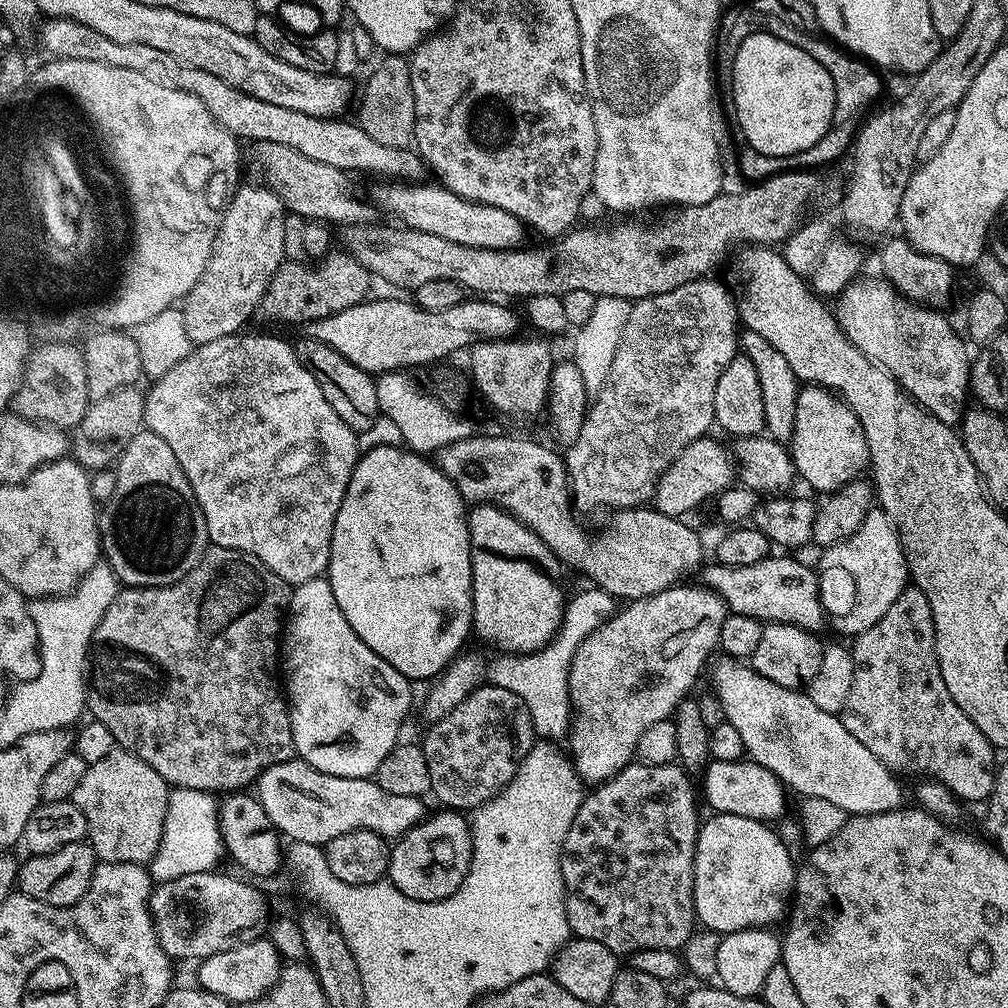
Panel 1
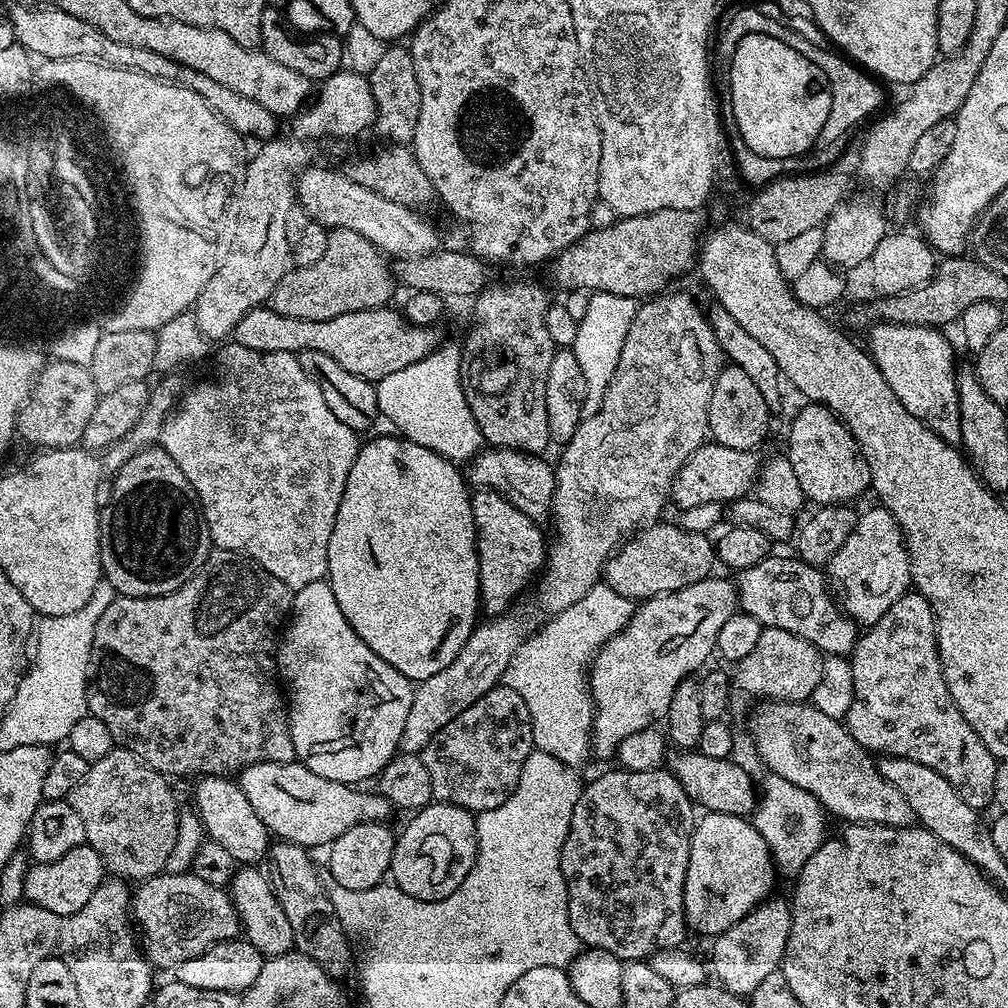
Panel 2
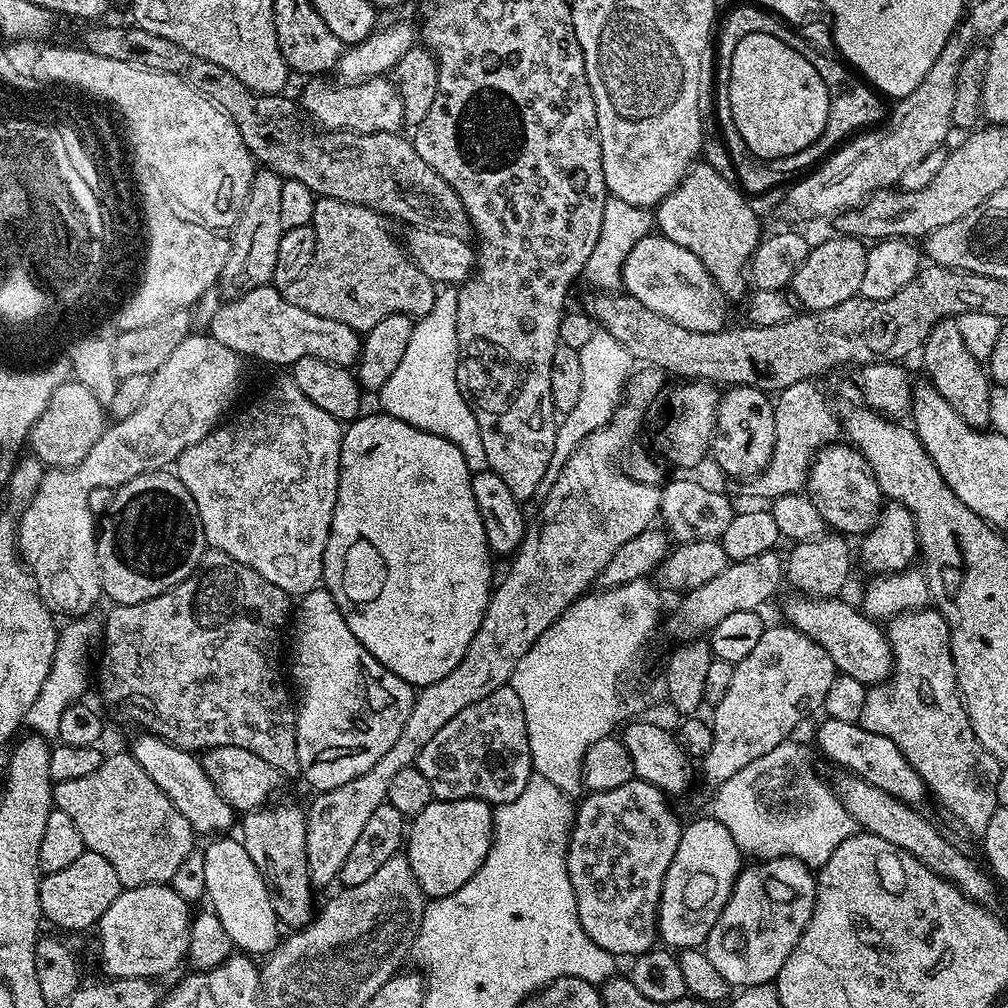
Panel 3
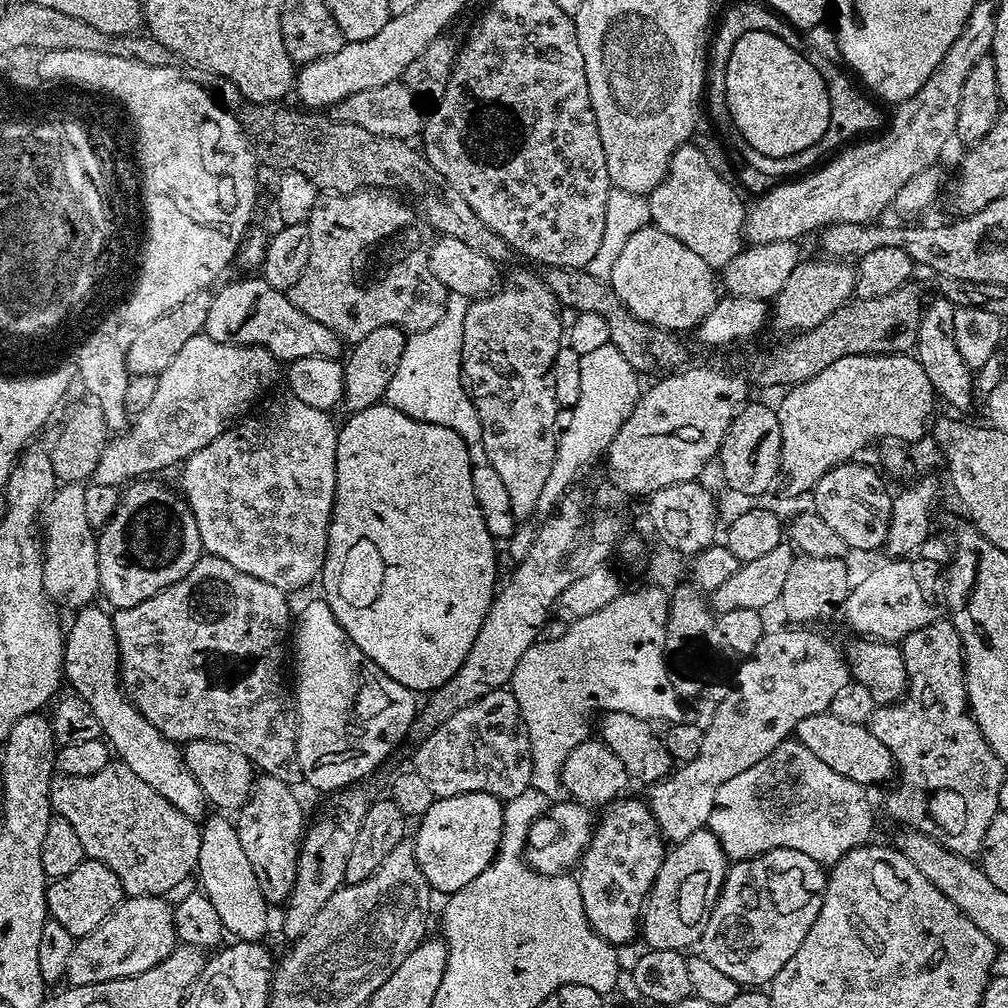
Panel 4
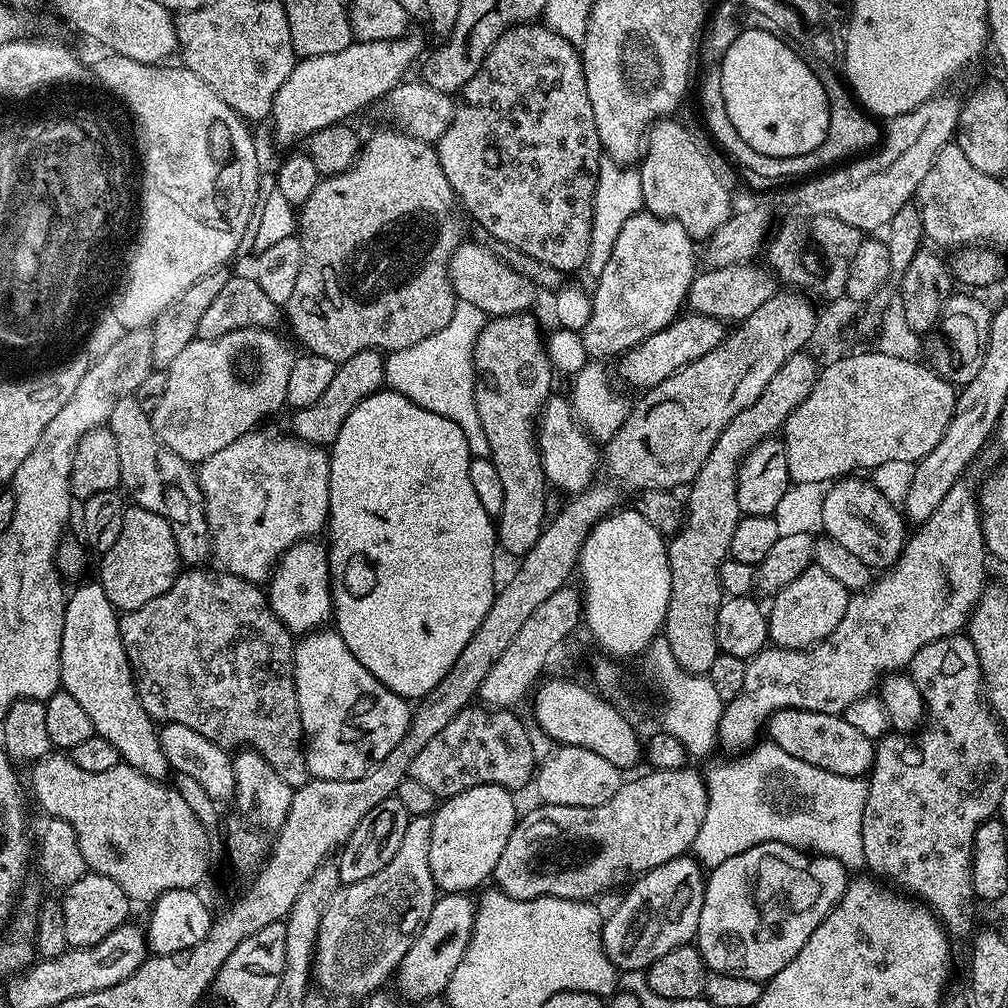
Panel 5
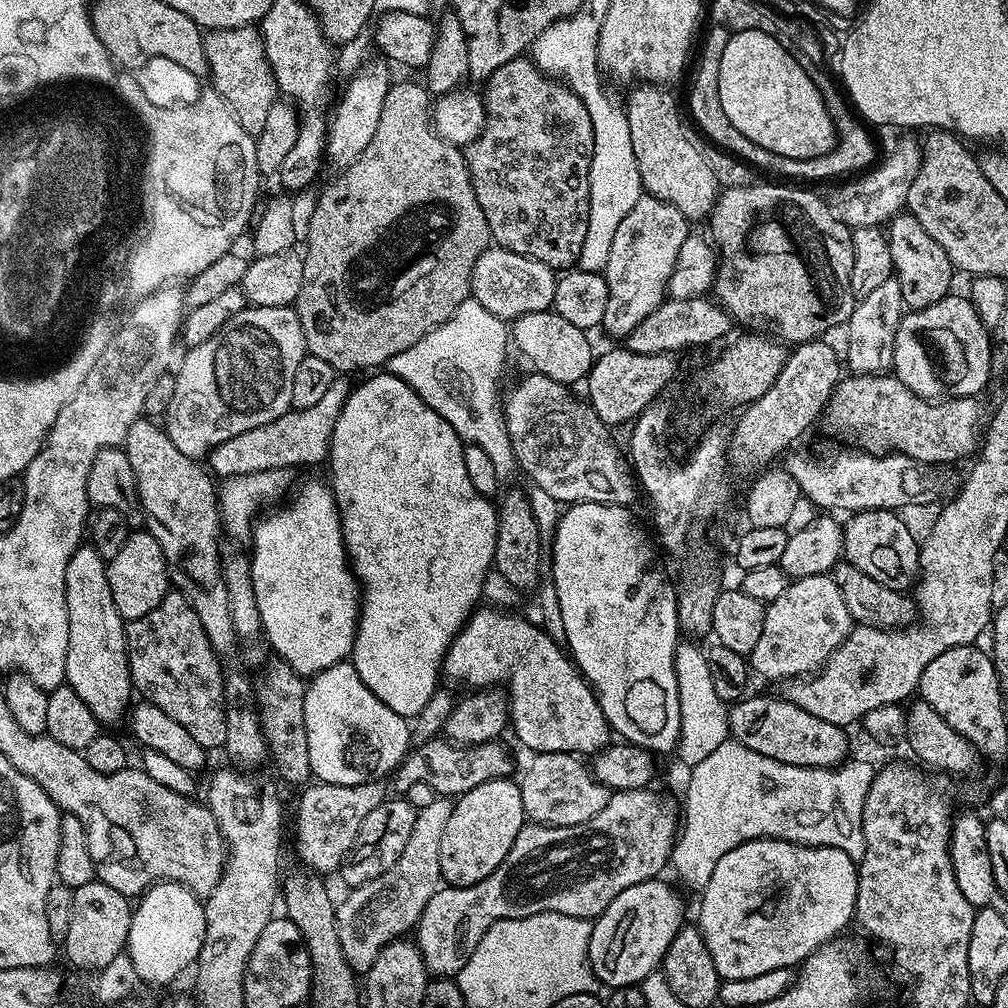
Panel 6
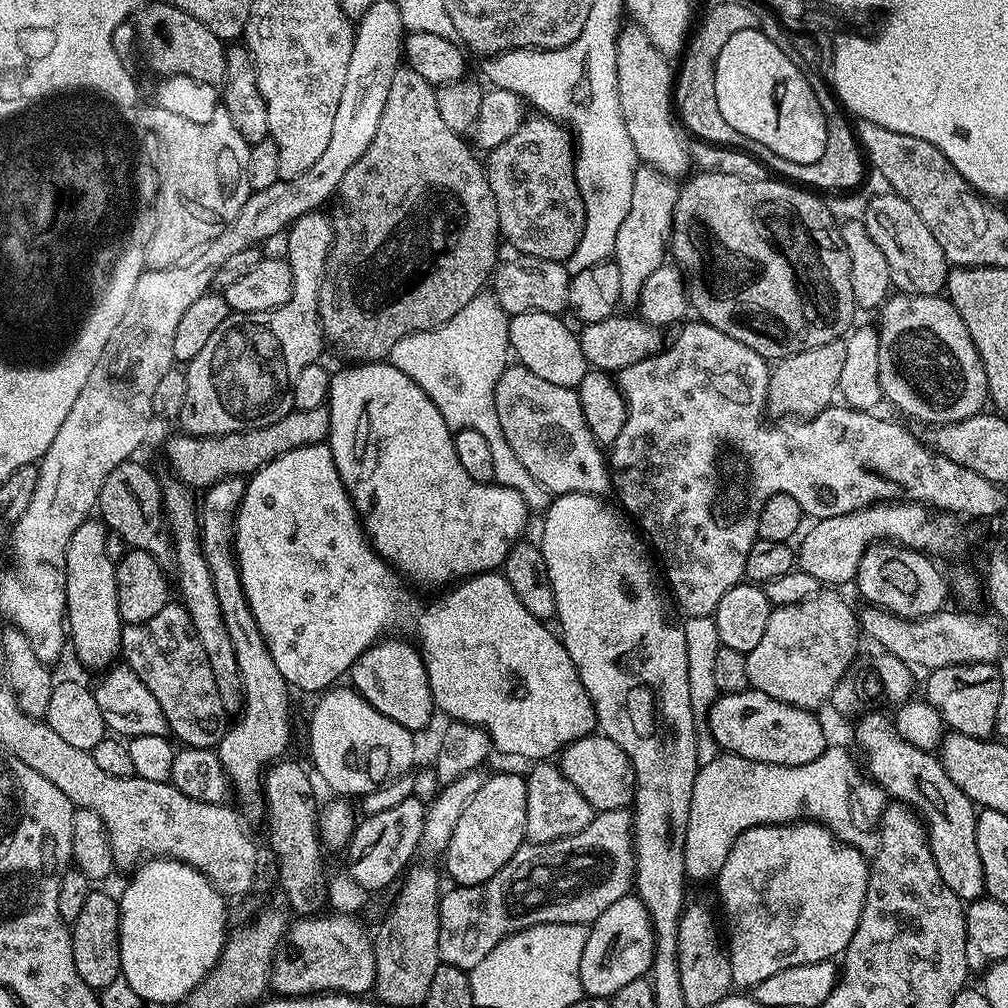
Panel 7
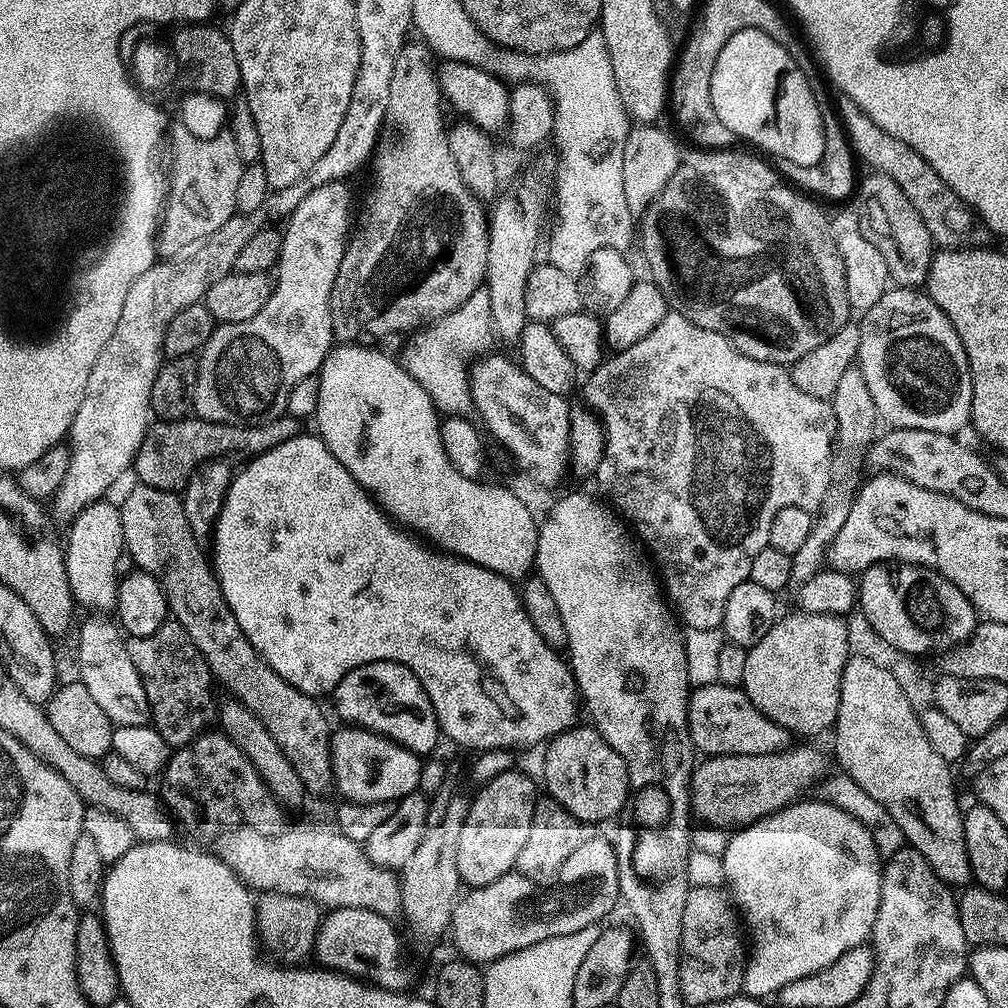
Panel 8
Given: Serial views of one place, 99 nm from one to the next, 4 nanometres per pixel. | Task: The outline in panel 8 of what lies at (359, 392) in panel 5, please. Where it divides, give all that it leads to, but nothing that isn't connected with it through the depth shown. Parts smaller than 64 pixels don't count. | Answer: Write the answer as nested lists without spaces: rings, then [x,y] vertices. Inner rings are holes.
[[[287,414],[279,416],[278,418],[274,418],[273,420],[267,420],[265,424],[215,424],[214,422],[210,422],[209,420],[202,420],[199,418],[185,418],[183,420],[161,420],[157,419],[155,423],[149,427],[148,432],[142,438],[142,442],[138,446],[138,450],[136,451],[136,459],[134,461],[134,473],[136,472],[135,479],[139,481],[141,484],[145,484],[146,486],[154,486],[155,488],[161,488],[162,490],[166,490],[167,492],[171,492],[173,490],[183,489],[184,484],[190,478],[190,474],[192,473],[197,466],[200,464],[207,464],[209,460],[219,457],[221,454],[228,454],[224,452],[232,451],[232,452],[248,452],[247,455],[249,457],[260,456],[266,450],[274,450],[274,446],[282,446],[282,442],[286,442],[290,438],[294,438],[295,436],[301,435],[302,432],[302,424],[301,421],[295,420],[292,416]]]

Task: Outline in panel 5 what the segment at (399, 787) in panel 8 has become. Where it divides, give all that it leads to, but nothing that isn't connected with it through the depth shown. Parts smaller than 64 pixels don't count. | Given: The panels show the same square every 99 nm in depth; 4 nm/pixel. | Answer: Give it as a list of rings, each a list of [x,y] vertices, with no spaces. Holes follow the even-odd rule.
[[[317,630],[301,635],[298,643],[295,645],[294,659],[292,661],[292,677],[296,683],[298,710],[300,711],[300,721],[304,727],[304,738],[306,741],[308,775],[317,780],[362,778],[362,774],[370,772],[372,767],[378,762],[382,762],[382,758],[386,758],[386,754],[390,754],[390,750],[394,750],[398,742],[402,740],[402,736],[406,734],[411,724],[413,709],[410,707],[409,701],[402,699],[398,694],[394,694],[394,690],[382,686],[382,682],[378,682],[378,678],[374,678],[374,674],[370,674],[370,670],[366,670],[366,666],[362,666],[362,662],[358,662],[358,658],[354,658],[354,654],[350,654],[350,646],[346,646],[346,642],[340,637],[339,632],[335,630],[324,631],[328,630]]]

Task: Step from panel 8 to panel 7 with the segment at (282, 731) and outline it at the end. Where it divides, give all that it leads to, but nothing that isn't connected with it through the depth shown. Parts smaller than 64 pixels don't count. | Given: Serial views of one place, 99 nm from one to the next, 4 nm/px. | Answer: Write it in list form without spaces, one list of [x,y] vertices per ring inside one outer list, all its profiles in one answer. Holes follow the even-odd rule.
[[[133,458],[122,462],[106,474],[98,501],[98,516],[113,533],[121,536],[129,549],[142,550],[164,566],[172,560],[172,535],[166,530],[162,484],[138,461]]]

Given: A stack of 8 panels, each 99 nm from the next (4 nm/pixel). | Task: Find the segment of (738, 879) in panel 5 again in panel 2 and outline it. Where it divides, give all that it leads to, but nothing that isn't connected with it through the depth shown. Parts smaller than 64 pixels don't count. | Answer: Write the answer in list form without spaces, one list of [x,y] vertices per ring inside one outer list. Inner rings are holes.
[[[787,899],[770,900],[756,904],[752,911],[747,912],[734,926],[730,926],[711,941],[711,971],[727,991],[735,992],[744,998],[763,982],[769,974],[774,974],[782,964],[786,942],[790,938],[792,910]]]

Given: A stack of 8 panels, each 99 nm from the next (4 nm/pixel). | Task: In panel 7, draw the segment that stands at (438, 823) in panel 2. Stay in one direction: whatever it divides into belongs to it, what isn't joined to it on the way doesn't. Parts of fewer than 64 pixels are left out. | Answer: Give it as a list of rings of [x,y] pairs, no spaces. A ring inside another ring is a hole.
[[[504,772],[501,776],[489,775],[485,779],[482,790],[474,794],[474,799],[466,806],[462,818],[458,818],[458,826],[454,826],[454,834],[450,834],[448,848],[444,851],[442,863],[448,867],[448,876],[456,886],[474,886],[484,884],[514,854],[526,837],[526,790],[528,781],[523,775],[515,776],[512,772]]]

